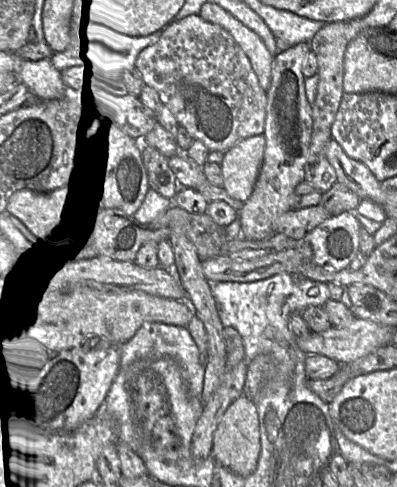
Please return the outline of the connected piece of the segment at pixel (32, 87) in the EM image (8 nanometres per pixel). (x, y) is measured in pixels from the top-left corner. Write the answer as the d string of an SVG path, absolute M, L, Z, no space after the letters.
M51 59L39 61L22 60L16 77L40 101L66 97L61 73L53 66Z

